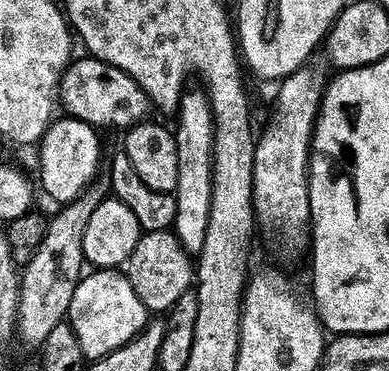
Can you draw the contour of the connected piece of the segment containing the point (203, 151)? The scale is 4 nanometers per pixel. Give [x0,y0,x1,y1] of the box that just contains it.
[173,92,215,257]

